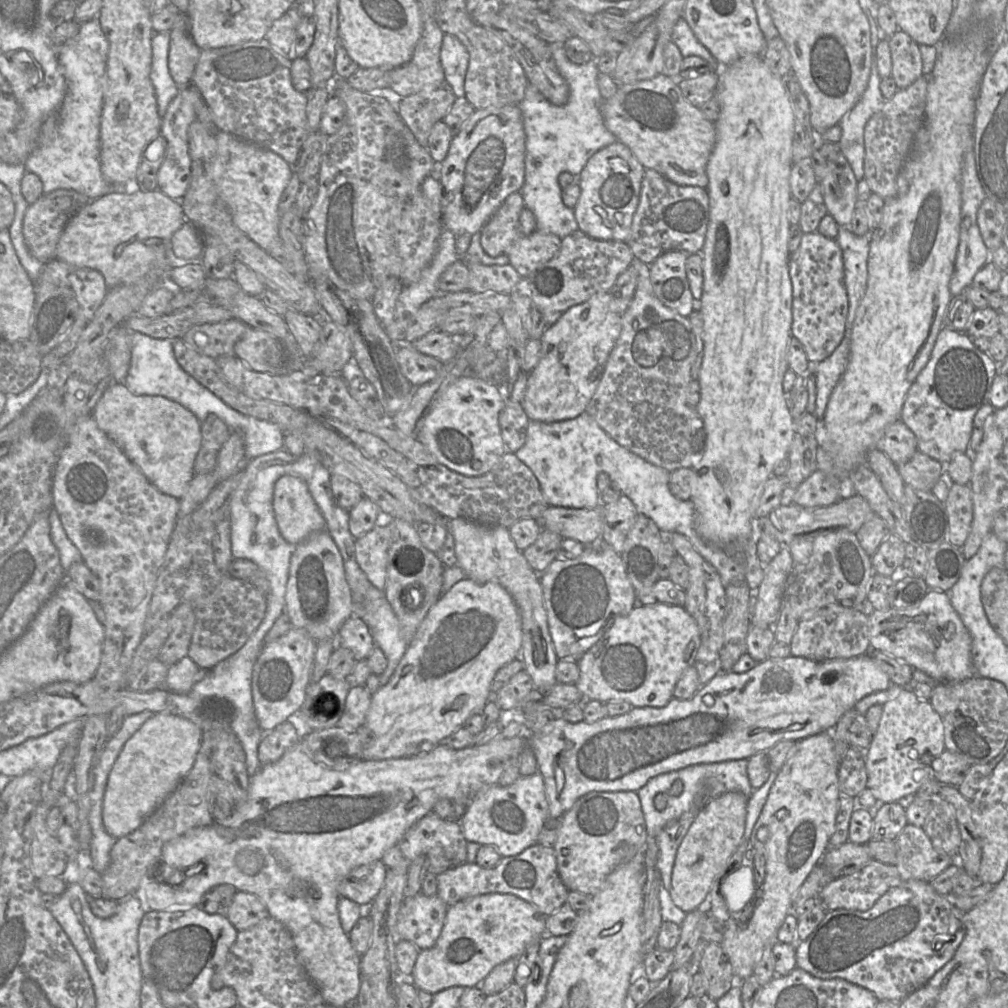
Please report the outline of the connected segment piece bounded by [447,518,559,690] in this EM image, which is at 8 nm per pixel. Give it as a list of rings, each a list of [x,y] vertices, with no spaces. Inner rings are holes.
[[[450,518],[447,519],[447,533],[448,532],[454,538],[457,566],[464,570],[467,578],[478,583],[498,583],[513,597],[522,621],[523,637],[521,657],[524,663],[524,671],[531,677],[535,688],[539,690],[551,689],[557,683],[555,673],[559,659],[556,655],[549,631],[547,612],[538,573],[531,568],[522,551],[515,545],[509,530],[503,526],[484,525],[464,518]]]

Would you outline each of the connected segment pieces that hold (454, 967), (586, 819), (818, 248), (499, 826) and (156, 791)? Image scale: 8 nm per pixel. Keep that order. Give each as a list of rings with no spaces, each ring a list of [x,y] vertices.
[[[488,893],[448,906],[436,943],[419,951],[412,970],[414,986],[432,995],[449,987],[474,987],[498,964],[517,958],[535,939],[546,935],[546,917],[512,894]]]
[[[590,792],[562,816],[556,842],[552,845],[560,879],[569,891],[593,896],[617,867],[645,851],[648,833],[637,792]]]
[[[818,231],[803,233],[799,247],[790,253],[789,275],[792,283],[791,335],[803,345],[813,366],[829,357],[845,335],[848,298],[840,246]]]
[[[540,773],[520,776],[513,784],[503,787],[499,784],[484,787],[478,791],[467,806],[460,821],[463,835],[468,842],[490,845],[497,849],[502,857],[515,856],[537,843],[537,837],[549,818],[549,804],[545,794],[544,780]]]
[[[154,713],[125,743],[108,776],[102,805],[105,830],[115,840],[124,837],[153,814],[185,778],[200,748],[202,730],[192,721],[175,714]]]

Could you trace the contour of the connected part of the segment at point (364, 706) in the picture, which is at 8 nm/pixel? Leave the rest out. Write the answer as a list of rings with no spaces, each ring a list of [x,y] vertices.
[[[361,685],[349,689],[344,712],[336,724],[348,732],[364,727],[372,695]]]

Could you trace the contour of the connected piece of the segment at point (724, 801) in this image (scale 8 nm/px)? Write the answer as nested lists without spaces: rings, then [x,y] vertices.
[[[737,791],[709,800],[696,815],[678,847],[669,889],[672,902],[683,912],[697,909],[706,899],[714,881],[729,868],[744,835],[746,815],[747,798]]]

